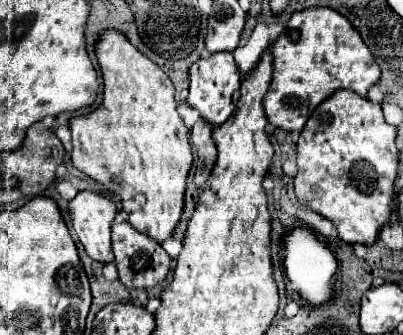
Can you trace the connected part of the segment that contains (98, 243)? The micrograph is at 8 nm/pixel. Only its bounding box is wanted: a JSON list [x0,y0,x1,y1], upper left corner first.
[69,191,115,263]

